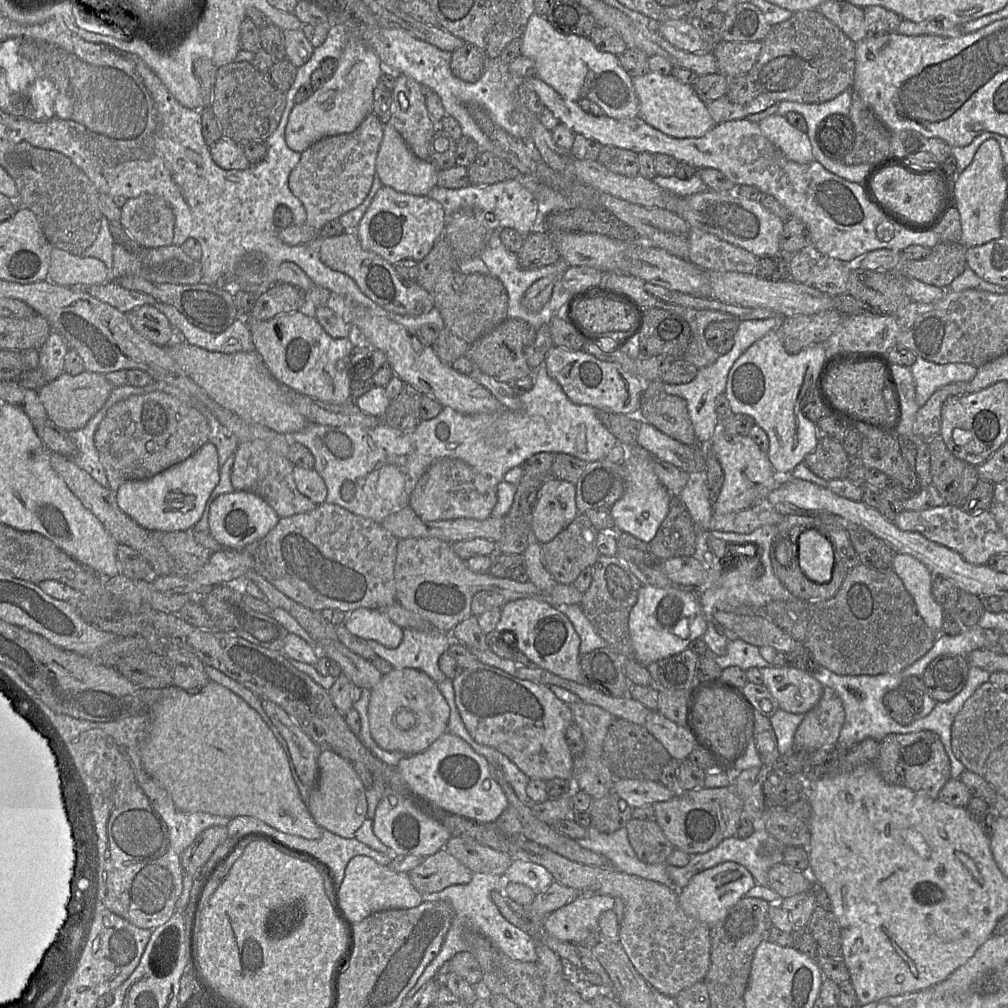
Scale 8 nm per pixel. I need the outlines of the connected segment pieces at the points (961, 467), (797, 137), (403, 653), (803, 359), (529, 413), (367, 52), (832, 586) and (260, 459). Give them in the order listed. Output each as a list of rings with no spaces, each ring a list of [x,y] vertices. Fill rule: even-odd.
[[[940,434],[928,446],[932,485],[946,504],[961,506],[979,481],[977,466],[953,455]]]
[[[772,114],[758,122],[762,134],[789,160],[797,163],[814,161],[807,133],[791,125],[785,116]]]
[[[411,628],[403,629],[403,639],[396,648],[387,648],[375,640],[367,640],[369,646],[381,658],[387,660],[393,668],[414,668],[425,672],[436,683],[447,677],[438,665],[439,657],[452,644],[450,632],[419,631]]]
[[[776,330],[752,344],[731,367],[725,394],[734,414],[754,418],[768,435],[768,457],[777,474],[791,474],[812,453],[820,438],[817,423],[809,420],[802,408],[811,394],[826,357],[824,343],[813,344],[797,354],[789,354]]]
[[[545,361],[537,369],[532,370],[532,379],[533,387],[520,395],[522,402],[520,411],[505,409],[493,413],[462,414],[450,407],[443,407],[436,417],[421,420],[410,433],[401,432],[384,422],[372,429],[309,423],[303,430],[289,437],[291,441],[300,443],[311,451],[315,459],[314,469],[323,478],[327,487],[325,502],[339,505],[377,523],[409,505],[410,496],[419,479],[440,458],[459,459],[498,483],[504,480],[508,470],[521,466],[524,461],[537,453],[569,454],[587,463],[605,459],[619,442],[598,419],[596,408],[573,403],[561,386],[548,375]]]
[[[352,36],[339,58],[334,75],[304,102],[295,104],[286,125],[287,146],[302,153],[315,142],[329,136],[350,133],[373,112],[373,91],[383,71],[383,63],[365,42]]]
[[[795,526],[788,530],[780,532],[772,541],[770,547],[770,558],[775,575],[785,586],[785,588],[795,597],[805,602],[815,602],[828,600],[839,591],[844,579],[850,569],[848,569],[840,559],[837,552],[834,552],[834,562],[832,568],[832,577],[827,583],[816,583],[810,580],[801,570],[799,565],[799,545],[800,535],[807,531],[804,526]]]
[[[254,439],[240,442],[234,456],[230,476],[233,488],[260,496],[276,511],[280,518],[307,513],[317,507],[317,504],[297,489],[293,477],[294,464],[288,457],[281,456],[271,449],[263,440]]]

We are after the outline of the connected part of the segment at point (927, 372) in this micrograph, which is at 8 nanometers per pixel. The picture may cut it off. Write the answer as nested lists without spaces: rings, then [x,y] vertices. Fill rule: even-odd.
[[[917,356],[910,366],[915,381],[915,401],[923,406],[940,387],[958,381],[969,381],[977,373],[977,367],[968,363],[939,364]]]

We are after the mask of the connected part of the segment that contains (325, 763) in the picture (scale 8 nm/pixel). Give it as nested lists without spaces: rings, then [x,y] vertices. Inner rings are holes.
[[[322,750],[318,757],[318,780],[309,795],[309,811],[324,830],[343,838],[354,838],[367,818],[366,788],[352,764],[330,750]]]

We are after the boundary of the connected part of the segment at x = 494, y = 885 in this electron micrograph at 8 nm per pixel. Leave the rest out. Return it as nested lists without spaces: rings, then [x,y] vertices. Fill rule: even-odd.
[[[473,873],[471,881],[467,884],[452,885],[439,892],[422,894],[423,902],[442,901],[448,903],[453,908],[455,915],[438,955],[424,969],[415,986],[407,994],[407,998],[413,997],[424,984],[435,979],[441,966],[449,962],[457,953],[467,951],[464,933],[468,931],[484,935],[497,949],[511,959],[521,962],[537,961],[536,940],[527,932],[507,921],[491,899],[491,893],[495,890],[503,891],[505,885],[504,876]]]

